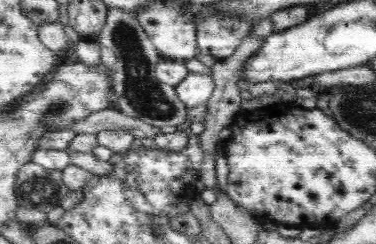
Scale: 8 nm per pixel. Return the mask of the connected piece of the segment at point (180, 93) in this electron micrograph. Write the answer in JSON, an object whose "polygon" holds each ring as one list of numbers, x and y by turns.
{"polygon":[[189,71,187,78,175,87,178,100,188,110,204,106,215,92,211,74]]}

